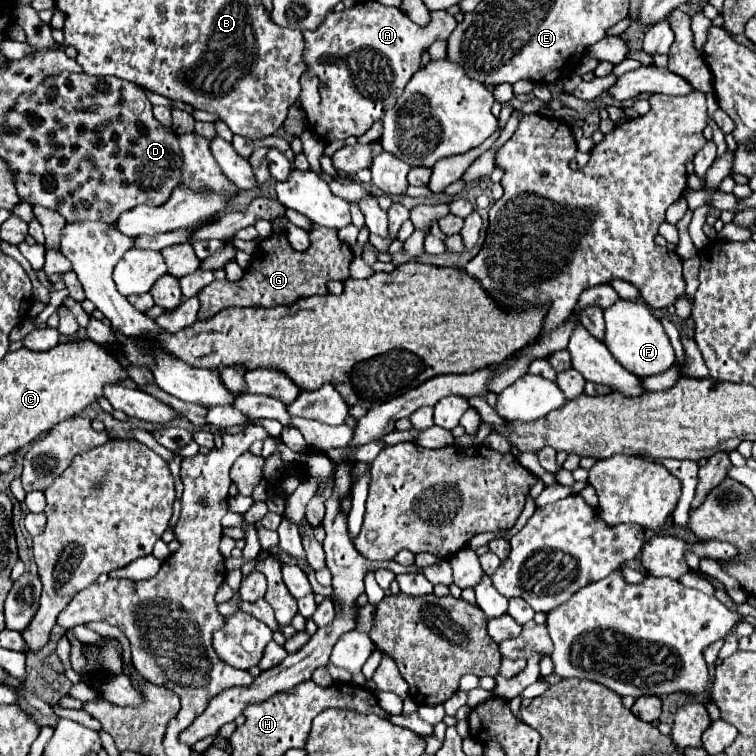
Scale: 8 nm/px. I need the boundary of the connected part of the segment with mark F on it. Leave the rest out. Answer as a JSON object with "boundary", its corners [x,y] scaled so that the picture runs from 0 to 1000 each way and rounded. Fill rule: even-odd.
{"boundary":[[[817,397],[815,402],[799,410],[799,423],[802,423],[799,455],[831,492],[841,497],[865,497],[881,492],[894,479],[892,460],[886,455],[884,442],[878,439],[878,431],[873,429],[870,421],[865,421],[865,415],[852,399]]]}

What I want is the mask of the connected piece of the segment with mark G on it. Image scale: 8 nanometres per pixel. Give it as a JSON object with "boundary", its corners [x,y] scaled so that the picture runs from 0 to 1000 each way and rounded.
{"boundary":[[[415,299],[410,307],[413,325],[405,333],[392,333],[378,317],[378,310],[360,310],[341,323],[341,331],[333,336],[331,354],[323,360],[317,376],[304,376],[302,370],[286,370],[275,376],[265,389],[265,410],[262,423],[275,423],[286,418],[291,410],[304,405],[347,405],[362,407],[376,402],[389,402],[397,394],[407,392],[429,392],[434,389],[431,376],[439,370],[455,373],[460,368],[460,354],[466,347],[466,331],[460,323],[450,320],[447,304]]]}

